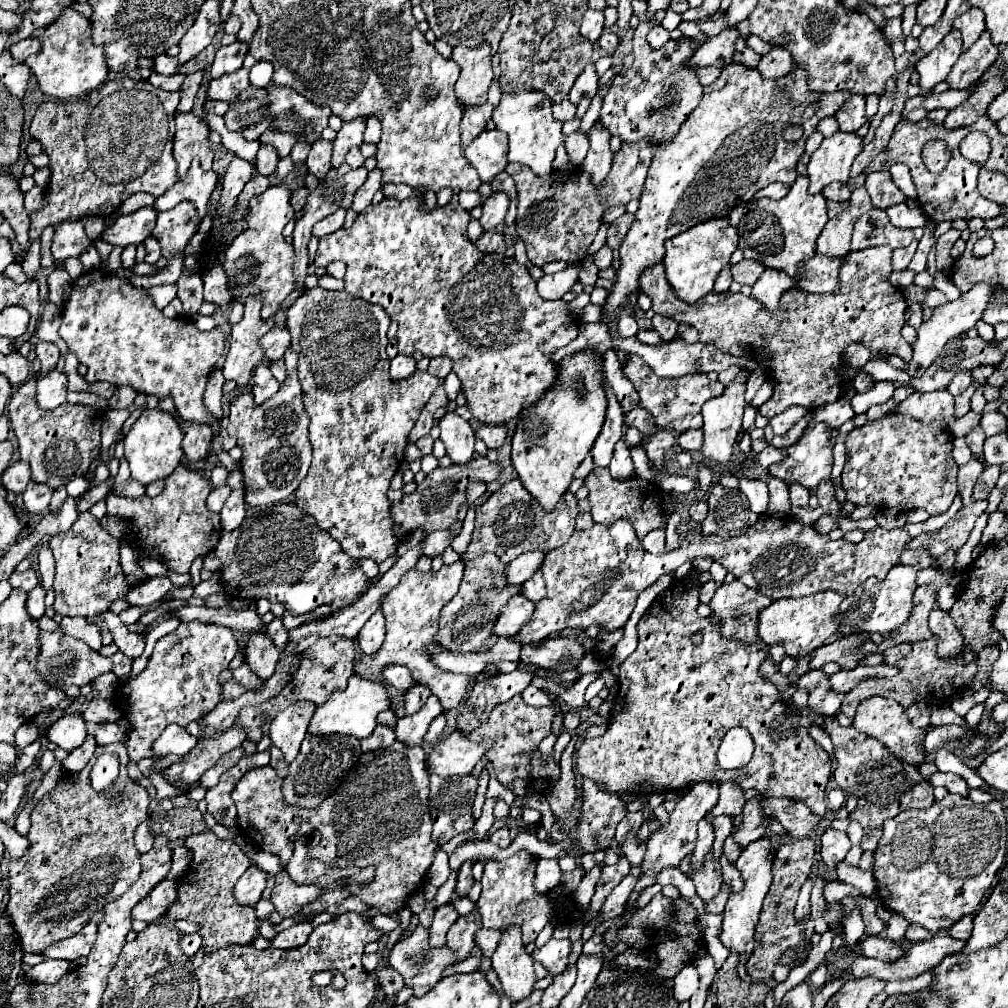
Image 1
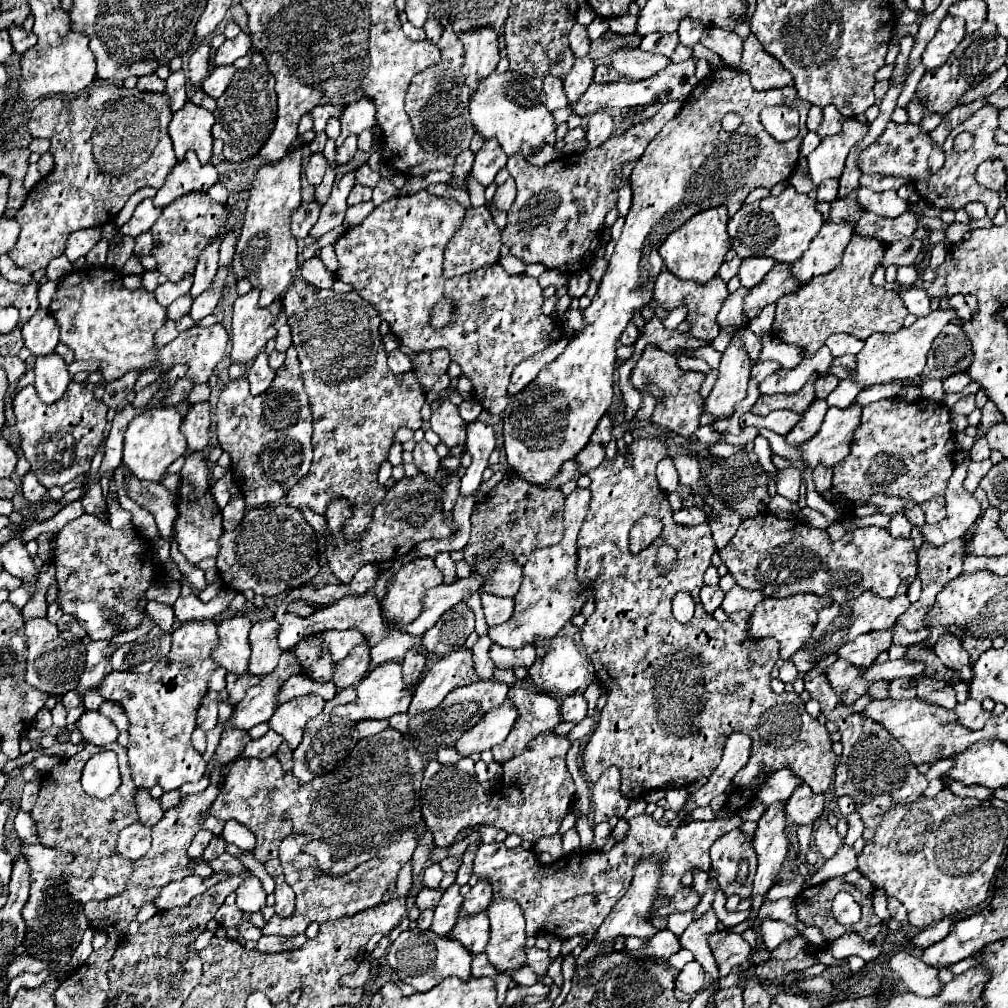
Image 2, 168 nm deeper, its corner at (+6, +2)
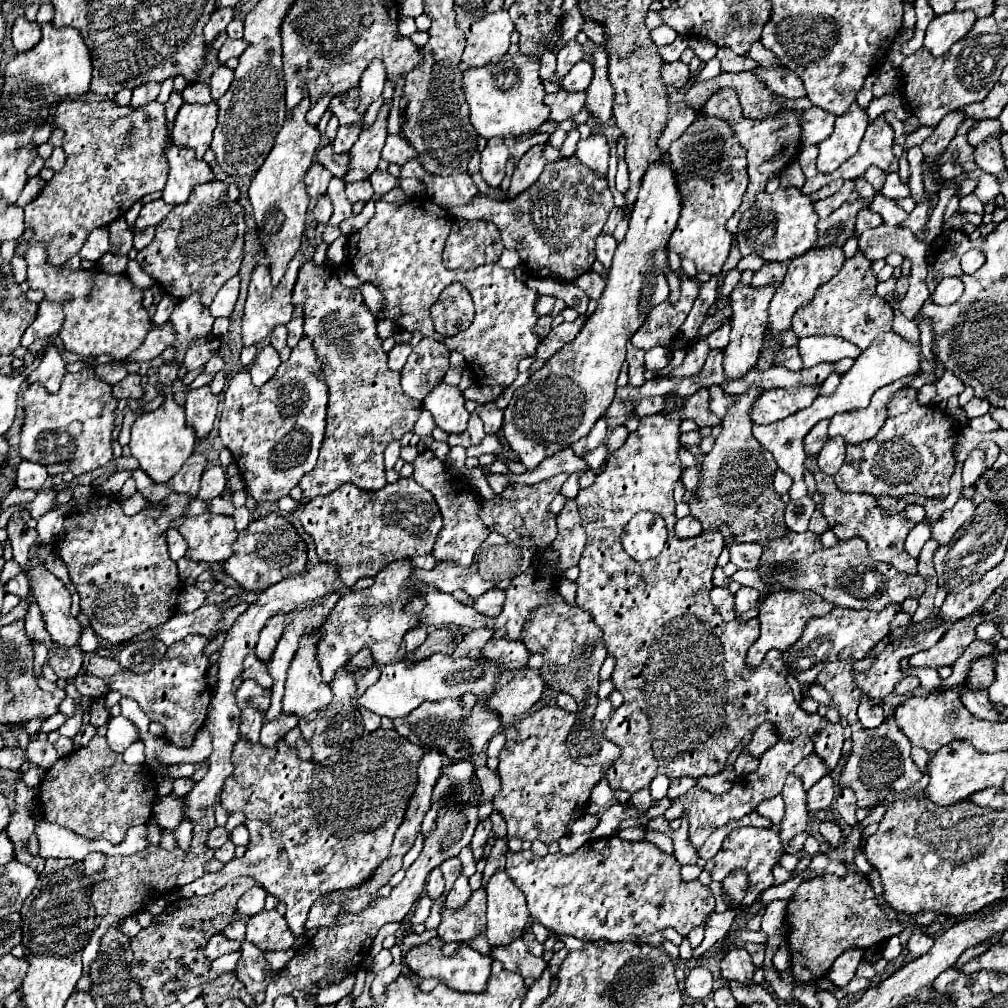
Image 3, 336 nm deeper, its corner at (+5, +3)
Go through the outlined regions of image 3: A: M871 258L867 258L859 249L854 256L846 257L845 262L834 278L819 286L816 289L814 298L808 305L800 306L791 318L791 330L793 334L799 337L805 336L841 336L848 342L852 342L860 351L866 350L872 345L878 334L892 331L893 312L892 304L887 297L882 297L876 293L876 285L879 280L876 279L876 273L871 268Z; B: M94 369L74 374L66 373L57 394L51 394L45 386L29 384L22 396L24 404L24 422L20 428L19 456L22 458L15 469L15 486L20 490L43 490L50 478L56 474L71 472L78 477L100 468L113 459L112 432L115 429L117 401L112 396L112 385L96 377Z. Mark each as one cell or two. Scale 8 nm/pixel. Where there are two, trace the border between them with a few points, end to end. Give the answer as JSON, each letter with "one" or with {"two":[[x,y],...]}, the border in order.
{"A":"one","B":{"two":[[22,459],[39,462],[50,477]]}}

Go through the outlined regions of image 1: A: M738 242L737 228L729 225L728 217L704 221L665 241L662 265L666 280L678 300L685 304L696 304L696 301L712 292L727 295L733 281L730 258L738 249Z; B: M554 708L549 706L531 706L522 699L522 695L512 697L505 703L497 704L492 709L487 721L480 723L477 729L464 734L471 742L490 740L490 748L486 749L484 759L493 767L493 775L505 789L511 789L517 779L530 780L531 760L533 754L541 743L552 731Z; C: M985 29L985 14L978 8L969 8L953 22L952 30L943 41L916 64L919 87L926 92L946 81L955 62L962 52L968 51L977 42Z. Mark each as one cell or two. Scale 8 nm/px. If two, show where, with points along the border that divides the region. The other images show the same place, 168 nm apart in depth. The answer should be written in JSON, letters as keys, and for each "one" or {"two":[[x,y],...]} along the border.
{"A":{"two":[[729,266],[725,266],[718,273],[712,287],[713,291]]},"B":"one","C":{"two":[[952,29],[955,28],[961,35],[962,51]]}}

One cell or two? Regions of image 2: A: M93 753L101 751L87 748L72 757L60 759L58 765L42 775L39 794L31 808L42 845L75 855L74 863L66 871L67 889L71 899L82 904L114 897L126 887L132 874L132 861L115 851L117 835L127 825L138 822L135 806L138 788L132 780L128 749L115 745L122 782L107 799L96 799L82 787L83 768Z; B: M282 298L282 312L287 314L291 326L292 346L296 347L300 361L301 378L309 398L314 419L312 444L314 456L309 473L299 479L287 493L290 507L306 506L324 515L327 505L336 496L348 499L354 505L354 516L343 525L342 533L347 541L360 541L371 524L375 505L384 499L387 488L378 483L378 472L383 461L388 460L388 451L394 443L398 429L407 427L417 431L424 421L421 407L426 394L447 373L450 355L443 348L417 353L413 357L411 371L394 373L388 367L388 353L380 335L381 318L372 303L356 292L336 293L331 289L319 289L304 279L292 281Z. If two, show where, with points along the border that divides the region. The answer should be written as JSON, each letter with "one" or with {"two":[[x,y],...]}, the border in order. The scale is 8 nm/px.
{"A":"one","B":{"two":[[411,370],[415,380],[425,394]]}}

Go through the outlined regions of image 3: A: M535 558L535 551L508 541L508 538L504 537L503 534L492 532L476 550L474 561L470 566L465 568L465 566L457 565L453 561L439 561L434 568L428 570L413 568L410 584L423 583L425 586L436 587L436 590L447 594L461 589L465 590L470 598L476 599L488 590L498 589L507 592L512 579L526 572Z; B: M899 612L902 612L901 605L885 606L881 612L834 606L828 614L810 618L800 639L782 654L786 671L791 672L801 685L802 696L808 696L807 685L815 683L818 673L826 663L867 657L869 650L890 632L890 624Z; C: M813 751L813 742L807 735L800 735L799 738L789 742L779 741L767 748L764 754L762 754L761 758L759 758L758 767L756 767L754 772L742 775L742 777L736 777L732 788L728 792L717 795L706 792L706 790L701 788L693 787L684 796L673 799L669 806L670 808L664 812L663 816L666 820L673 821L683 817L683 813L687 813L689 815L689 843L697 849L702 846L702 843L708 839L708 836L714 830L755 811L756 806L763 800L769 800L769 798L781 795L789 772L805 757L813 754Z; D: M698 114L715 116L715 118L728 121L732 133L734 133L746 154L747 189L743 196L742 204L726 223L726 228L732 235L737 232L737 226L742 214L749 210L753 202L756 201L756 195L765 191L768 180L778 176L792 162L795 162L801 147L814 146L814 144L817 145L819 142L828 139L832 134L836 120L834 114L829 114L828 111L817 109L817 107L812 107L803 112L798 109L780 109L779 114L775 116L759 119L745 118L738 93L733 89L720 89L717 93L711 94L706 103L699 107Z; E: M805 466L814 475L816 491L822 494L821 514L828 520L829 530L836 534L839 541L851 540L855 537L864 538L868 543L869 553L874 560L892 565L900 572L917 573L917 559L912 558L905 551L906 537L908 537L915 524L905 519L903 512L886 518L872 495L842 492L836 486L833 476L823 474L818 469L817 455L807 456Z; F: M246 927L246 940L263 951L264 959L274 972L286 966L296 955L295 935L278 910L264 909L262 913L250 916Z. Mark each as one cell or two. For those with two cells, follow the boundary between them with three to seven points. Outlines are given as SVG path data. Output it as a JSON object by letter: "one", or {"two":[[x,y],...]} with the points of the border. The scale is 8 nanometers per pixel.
{"A":"one","B":"one","C":"one","D":{"two":[[802,112],[800,114],[801,146]]},"E":"one","F":{"two":[[294,947],[278,949],[263,951]]}}

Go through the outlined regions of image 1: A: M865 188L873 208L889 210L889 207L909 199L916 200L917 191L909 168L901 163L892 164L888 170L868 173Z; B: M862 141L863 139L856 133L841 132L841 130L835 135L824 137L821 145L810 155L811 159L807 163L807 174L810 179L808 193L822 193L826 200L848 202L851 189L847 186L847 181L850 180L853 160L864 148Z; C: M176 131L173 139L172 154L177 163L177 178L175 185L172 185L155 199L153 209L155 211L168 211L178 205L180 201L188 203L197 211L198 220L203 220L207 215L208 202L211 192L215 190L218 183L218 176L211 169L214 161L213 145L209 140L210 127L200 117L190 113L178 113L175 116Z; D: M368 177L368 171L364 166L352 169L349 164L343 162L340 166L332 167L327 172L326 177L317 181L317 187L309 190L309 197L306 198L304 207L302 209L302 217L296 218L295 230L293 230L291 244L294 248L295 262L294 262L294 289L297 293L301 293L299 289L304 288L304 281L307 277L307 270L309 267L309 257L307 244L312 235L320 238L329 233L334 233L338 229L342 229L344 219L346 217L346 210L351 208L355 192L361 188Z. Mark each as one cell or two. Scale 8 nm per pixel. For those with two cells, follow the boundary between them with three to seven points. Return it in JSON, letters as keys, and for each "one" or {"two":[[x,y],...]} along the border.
{"A":{"two":[[888,169],[892,181],[908,199]]},"B":{"two":[[846,184],[833,180],[822,192]]},"C":{"two":[[211,170],[202,169],[195,159],[188,166],[186,174],[178,180]]},"D":{"two":[[345,210],[338,208],[331,214],[321,218],[313,226],[313,233]]}}

